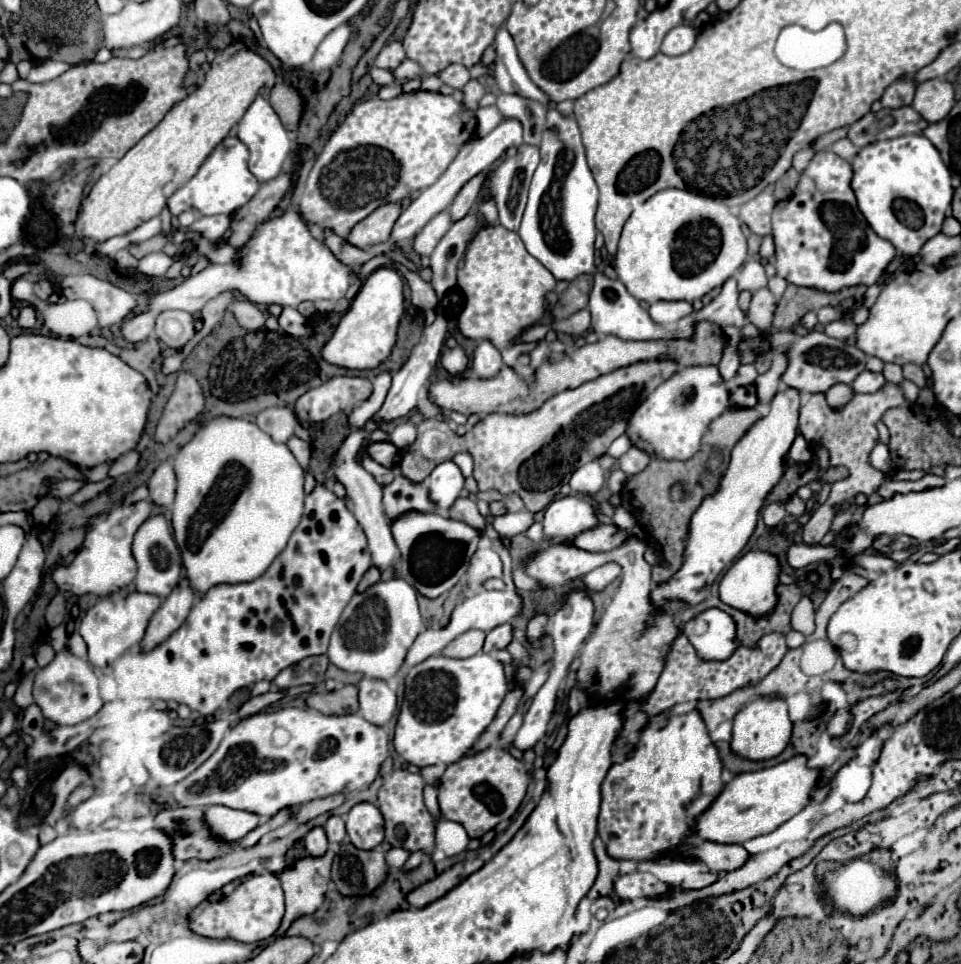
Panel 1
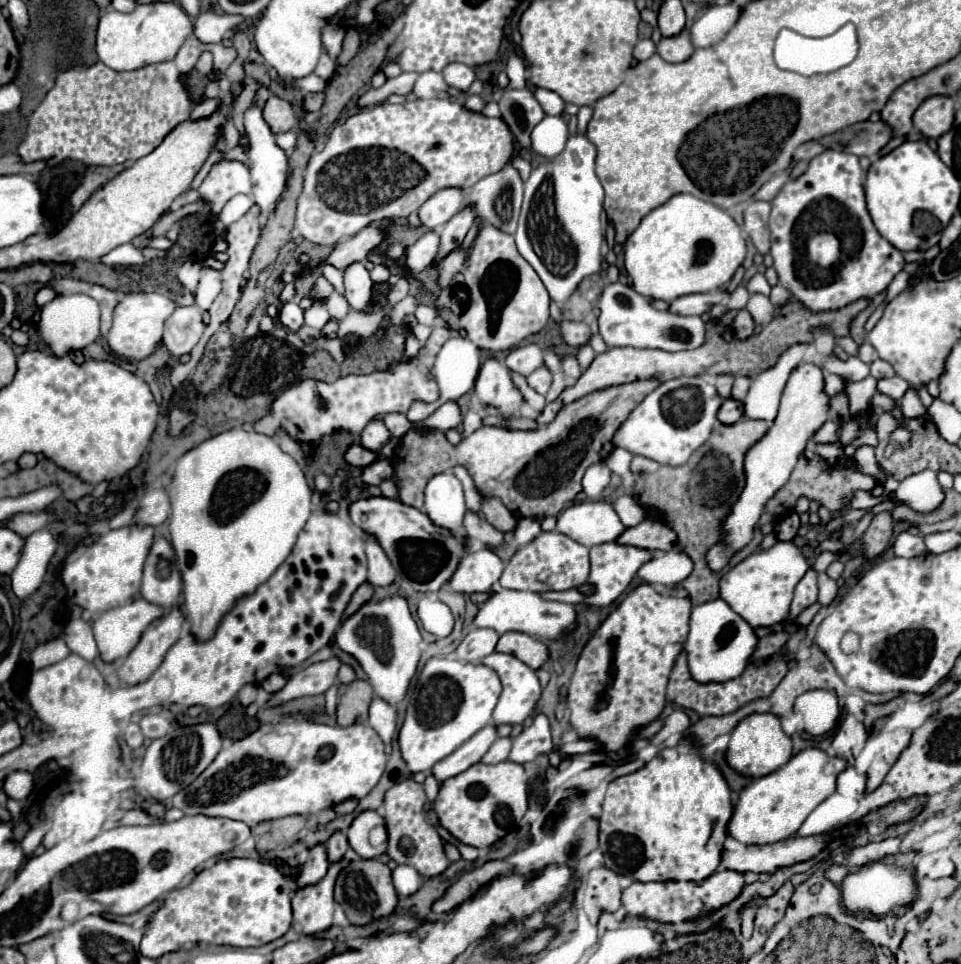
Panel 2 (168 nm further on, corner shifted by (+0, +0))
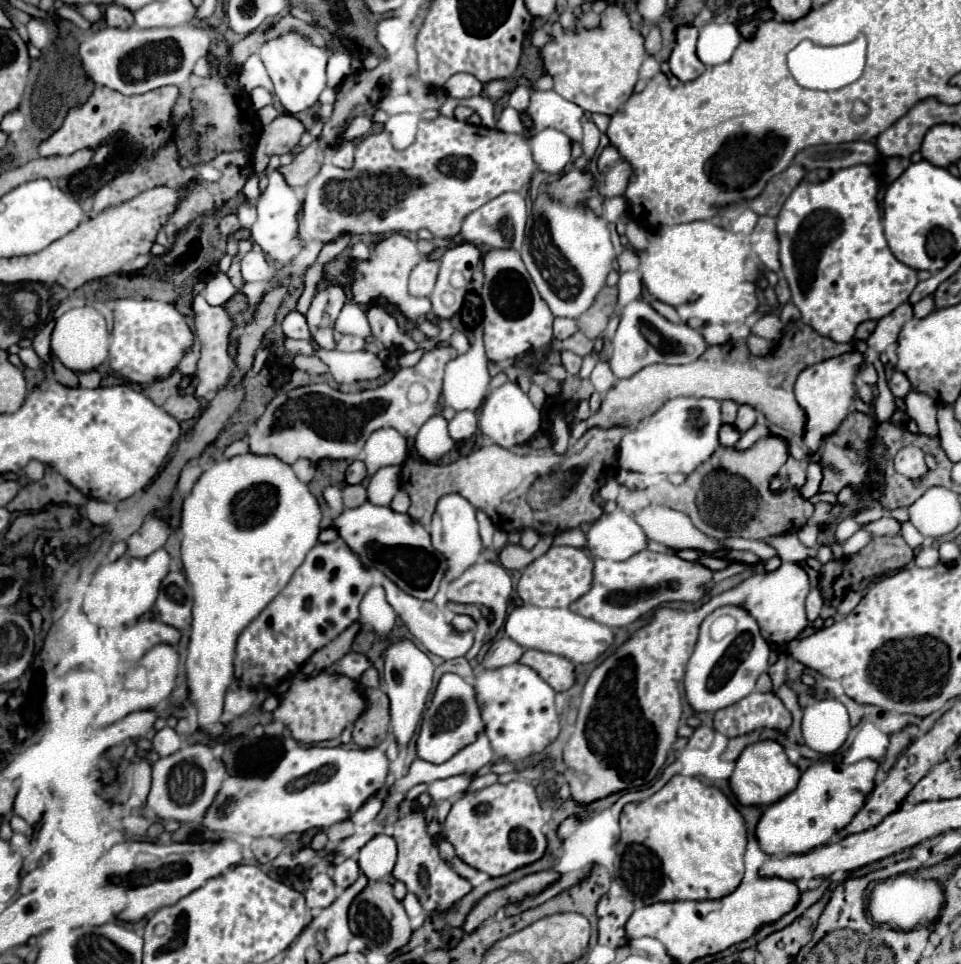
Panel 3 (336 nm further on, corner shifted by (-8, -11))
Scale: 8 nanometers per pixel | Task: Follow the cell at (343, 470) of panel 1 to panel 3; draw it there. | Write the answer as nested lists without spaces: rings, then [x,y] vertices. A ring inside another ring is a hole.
[[[384,576],[384,580],[382,580],[382,588],[386,590],[386,600],[388,600],[388,604],[396,610],[396,614],[402,618],[402,622],[408,626],[408,630],[414,634],[414,638],[424,644],[426,650],[430,650],[432,654],[442,656],[444,660],[460,658],[460,656],[464,656],[464,654],[470,650],[474,634],[472,634],[470,630],[458,632],[458,630],[452,626],[452,622],[444,616],[444,612],[442,612],[434,602],[424,602],[424,600],[412,598],[410,594],[406,594],[404,590],[400,590],[400,588],[398,588],[390,578],[386,578],[386,576]]]

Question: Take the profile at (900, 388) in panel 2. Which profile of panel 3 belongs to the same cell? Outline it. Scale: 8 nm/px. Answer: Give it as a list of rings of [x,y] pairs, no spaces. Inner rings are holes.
[[[910,390],[904,398],[906,402],[906,412],[912,420],[916,420],[918,428],[922,434],[928,434],[928,436],[938,436],[938,426],[936,426],[936,408],[938,404],[928,398],[926,394],[920,394],[920,392],[914,392]]]

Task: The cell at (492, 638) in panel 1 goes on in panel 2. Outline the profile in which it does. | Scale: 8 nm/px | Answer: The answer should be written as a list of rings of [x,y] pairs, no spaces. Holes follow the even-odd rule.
[[[504,633],[496,645],[496,651],[500,653],[510,653],[514,657],[518,657],[520,661],[524,661],[528,667],[532,667],[534,671],[540,669],[548,657],[548,645],[536,637],[530,637],[526,633]]]

